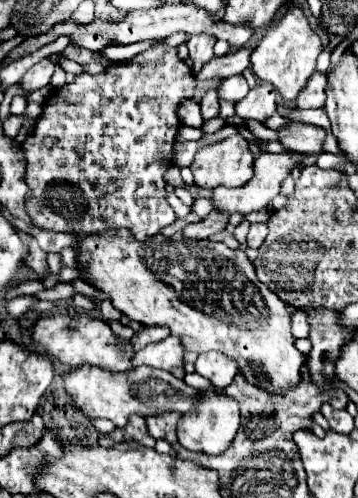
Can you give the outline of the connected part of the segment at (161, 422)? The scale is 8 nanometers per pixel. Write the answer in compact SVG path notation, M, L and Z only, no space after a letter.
M164 412L146 420L148 434L156 440L166 440L170 444L176 442L176 422L182 414L180 412Z

